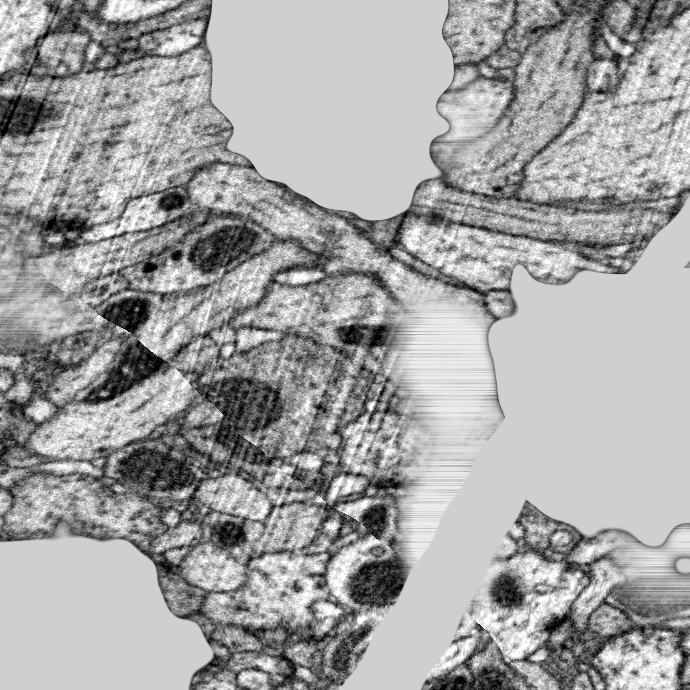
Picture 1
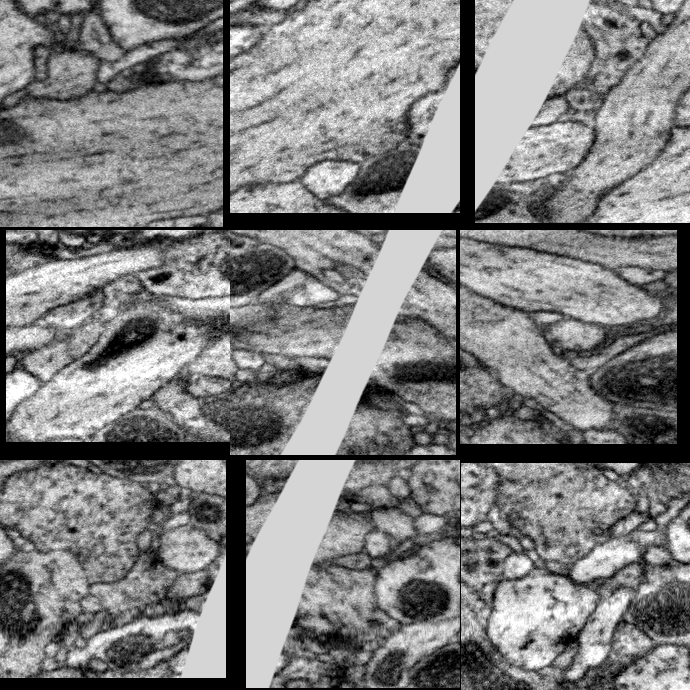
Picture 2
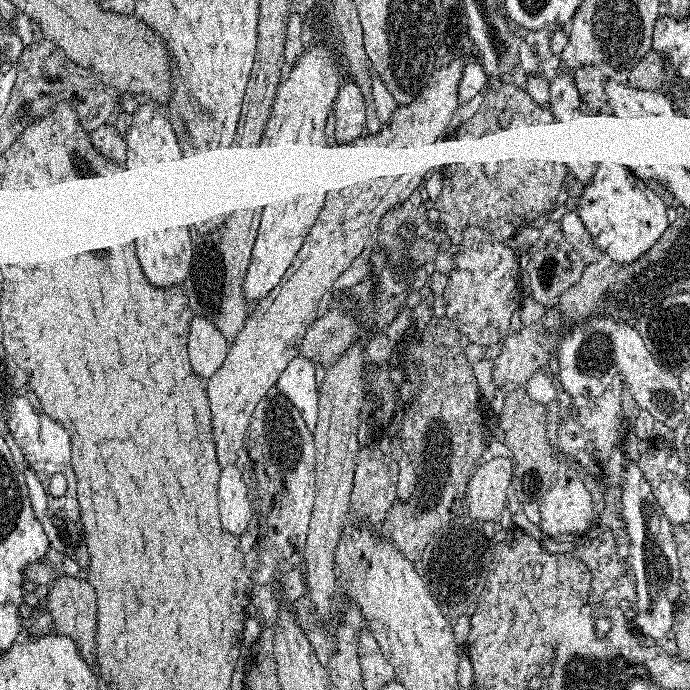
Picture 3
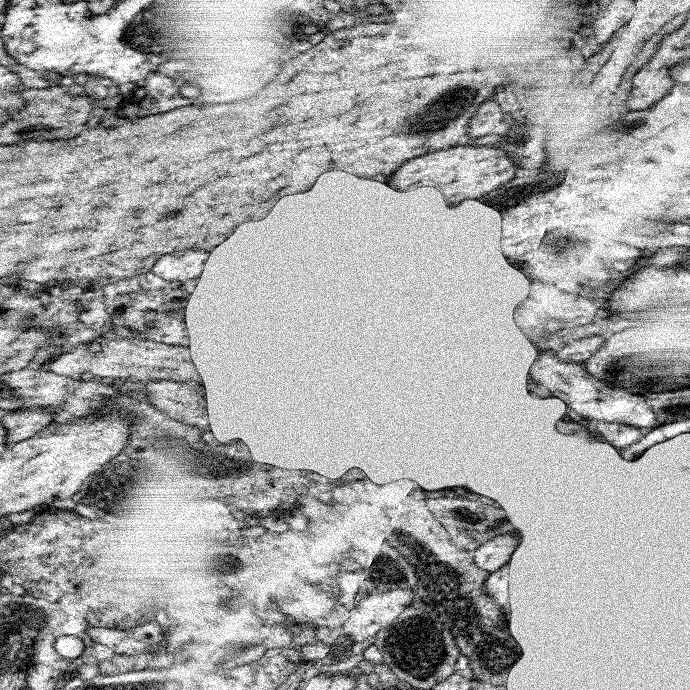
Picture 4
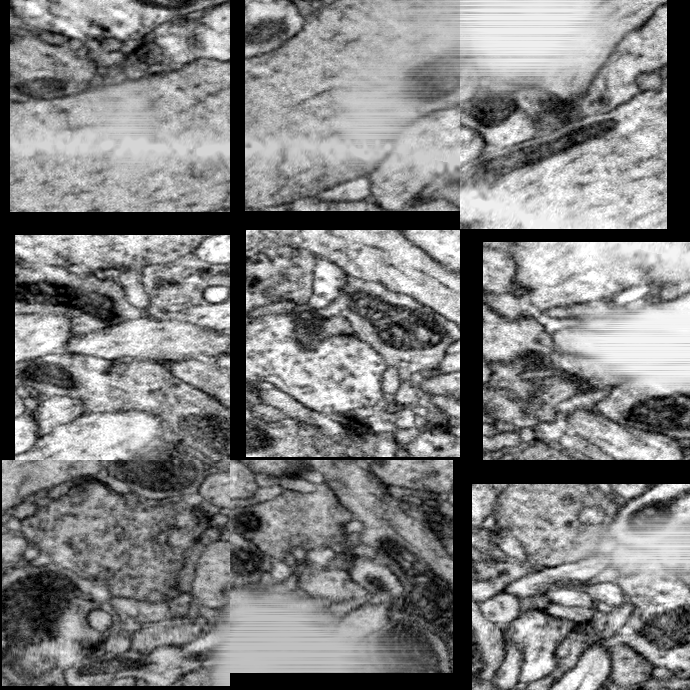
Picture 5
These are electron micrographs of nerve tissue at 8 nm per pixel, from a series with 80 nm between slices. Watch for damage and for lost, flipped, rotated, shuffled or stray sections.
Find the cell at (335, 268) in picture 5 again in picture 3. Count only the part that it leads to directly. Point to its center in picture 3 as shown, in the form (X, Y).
(297, 382)

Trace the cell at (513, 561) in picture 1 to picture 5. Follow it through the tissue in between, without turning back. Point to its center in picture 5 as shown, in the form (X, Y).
(538, 634)

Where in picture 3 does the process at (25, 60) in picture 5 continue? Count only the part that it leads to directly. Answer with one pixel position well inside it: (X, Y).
(73, 604)

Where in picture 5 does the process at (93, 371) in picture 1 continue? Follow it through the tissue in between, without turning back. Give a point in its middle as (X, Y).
(50, 413)

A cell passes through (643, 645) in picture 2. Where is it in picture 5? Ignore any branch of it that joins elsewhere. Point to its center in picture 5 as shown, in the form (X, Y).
(629, 668)

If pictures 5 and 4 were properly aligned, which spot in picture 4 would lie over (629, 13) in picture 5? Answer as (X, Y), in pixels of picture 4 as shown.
(665, 9)

